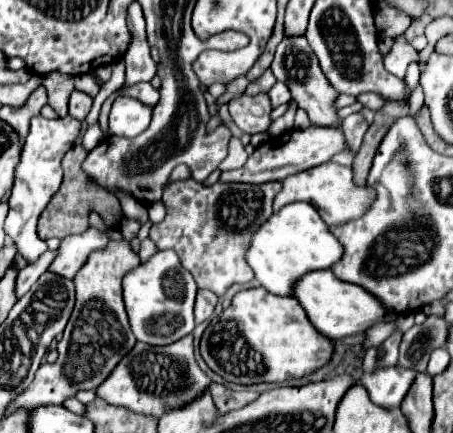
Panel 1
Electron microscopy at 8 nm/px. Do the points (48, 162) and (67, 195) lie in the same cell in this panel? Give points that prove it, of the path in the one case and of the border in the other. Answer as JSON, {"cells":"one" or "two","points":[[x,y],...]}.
{"cells":"two","points":[[46,241],[41,240],[40,236],[38,236],[37,223],[52,196],[60,189],[63,180],[61,161],[74,144]]}

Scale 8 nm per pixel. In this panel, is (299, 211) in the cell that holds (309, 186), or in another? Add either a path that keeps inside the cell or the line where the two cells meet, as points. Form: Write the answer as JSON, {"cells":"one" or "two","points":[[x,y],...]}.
{"cells":"two","points":[[273,211],[280,211],[284,206],[292,204],[292,202],[306,201],[318,209],[324,222],[331,227]]}

